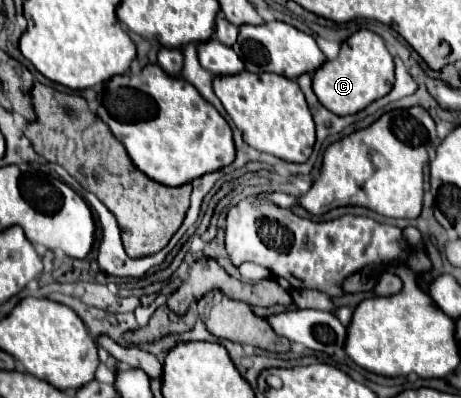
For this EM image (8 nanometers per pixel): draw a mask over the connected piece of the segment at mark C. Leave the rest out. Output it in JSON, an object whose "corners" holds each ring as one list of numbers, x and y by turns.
{"corners":[[359,29,343,45,335,59,325,61,313,73,313,91,323,107,335,115,349,115,365,109,375,99,387,95,393,87,393,57,389,55,383,39,373,31]]}

